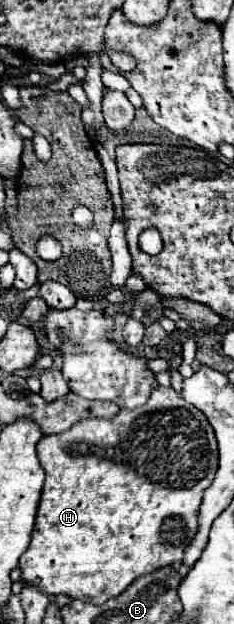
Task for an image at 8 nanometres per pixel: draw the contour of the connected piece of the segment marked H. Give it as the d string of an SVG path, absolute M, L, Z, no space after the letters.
M156 387L146 401L146 405L138 409L122 409L114 419L82 419L72 429L58 433L58 435L46 435L38 443L38 459L42 469L46 471L46 481L42 487L42 497L36 513L36 523L32 531L32 541L28 549L20 557L20 569L22 569L22 581L36 583L46 595L60 595L66 593L72 599L80 599L84 603L104 603L116 595L120 595L136 577L152 573L164 565L182 561L184 549L190 545L192 537L196 535L196 523L198 523L198 507L202 501L204 491L208 485L212 485L218 465L218 445L214 437L214 429L210 427L208 419L202 411L198 411L194 405L186 403L182 397L174 393L172 387Z

